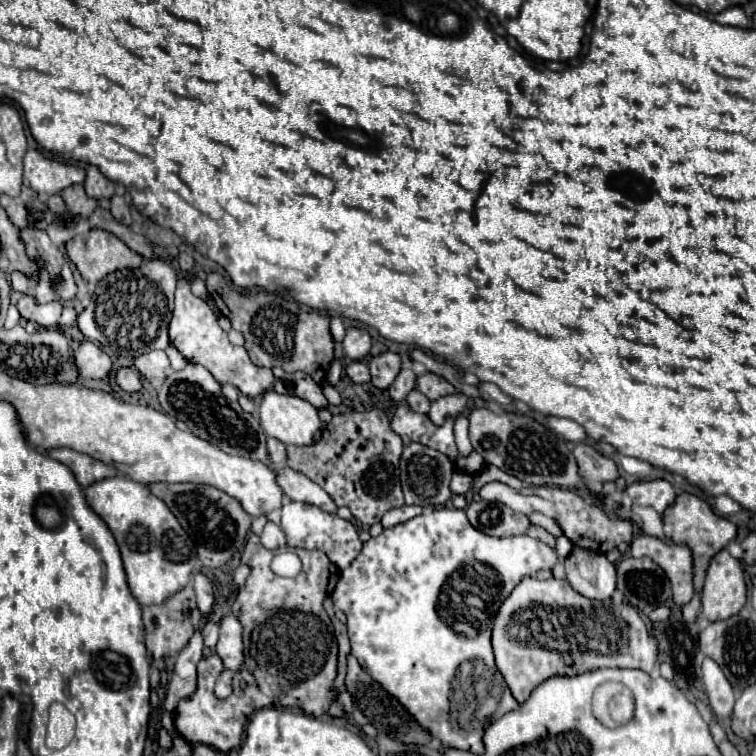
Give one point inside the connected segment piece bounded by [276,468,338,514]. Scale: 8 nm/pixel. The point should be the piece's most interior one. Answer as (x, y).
(297, 487)

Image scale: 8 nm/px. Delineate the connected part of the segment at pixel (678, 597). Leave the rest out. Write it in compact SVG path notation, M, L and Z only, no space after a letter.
M636 536L630 544L630 552L634 558L648 556L652 558L668 576L672 584L672 596L676 606L684 606L694 596L692 586L692 552L684 544L666 544L654 536Z

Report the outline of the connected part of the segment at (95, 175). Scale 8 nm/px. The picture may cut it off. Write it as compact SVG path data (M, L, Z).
M88 166L88 174L86 174L86 182L84 182L86 194L94 200L102 200L102 198L112 198L114 196L114 182L110 182L96 166Z

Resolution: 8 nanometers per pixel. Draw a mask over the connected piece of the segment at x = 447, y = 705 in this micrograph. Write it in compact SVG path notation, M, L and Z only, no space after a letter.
M432 508L426 510L424 514L402 522L398 526L392 528L384 528L384 532L376 538L370 538L364 546L360 556L350 564L350 568L346 568L336 584L336 590L332 592L332 600L336 604L336 608L344 610L348 616L348 636L350 636L350 644L352 644L352 654L358 658L360 666L378 682L382 684L382 688L396 696L400 700L400 704L404 704L408 708L408 712L412 712L412 716L416 716L418 724L424 724L424 728L428 728L428 732L432 732L434 738L438 738L444 746L448 748L458 748L458 750L468 750L474 754L482 754L484 752L484 744L482 744L482 736L484 730L498 720L500 716L504 716L510 710L518 708L518 702L512 698L510 688L504 684L504 678L500 676L496 664L494 664L494 654L492 654L492 644L490 644L490 634L492 634L492 620L500 608L500 604L510 596L510 592L516 588L516 584L524 578L524 576L534 576L538 570L542 568L552 568L556 564L556 552L546 546L544 542L530 538L530 536L512 536L512 538L492 538L486 536L484 532L478 532L476 528L472 528L472 524L466 518L464 510L458 508Z

